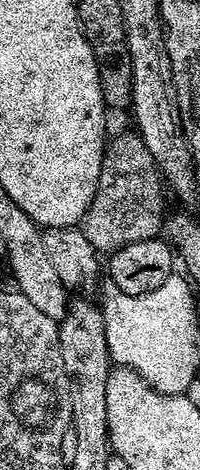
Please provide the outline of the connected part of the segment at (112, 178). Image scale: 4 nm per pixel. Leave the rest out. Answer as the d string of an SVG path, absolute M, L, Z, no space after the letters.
M130 132L117 134L114 138L112 135L105 143L105 158L101 162L93 203L81 219L79 229L97 252L112 252L139 240L158 237L166 217L164 193L161 172L153 163L151 152L147 152L147 144L143 144L140 134Z

